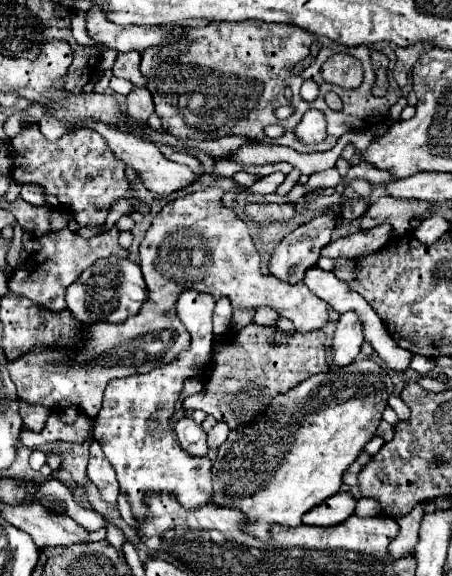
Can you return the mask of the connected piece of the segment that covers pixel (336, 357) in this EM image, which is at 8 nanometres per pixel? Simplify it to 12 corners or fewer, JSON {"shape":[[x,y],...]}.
{"shape":[[340,315],[332,363],[348,365],[364,343],[358,315]]}

